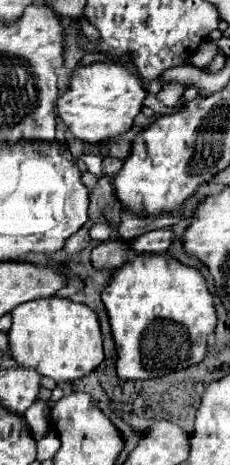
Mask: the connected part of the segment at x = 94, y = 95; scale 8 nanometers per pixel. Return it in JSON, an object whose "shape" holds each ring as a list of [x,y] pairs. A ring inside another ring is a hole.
{"shape":[[[111,60],[95,62],[89,66],[79,66],[67,84],[67,90],[57,98],[57,116],[65,122],[71,134],[87,144],[101,144],[113,136],[125,134],[135,116],[141,112],[145,98],[145,88],[141,78],[121,64]]]}

